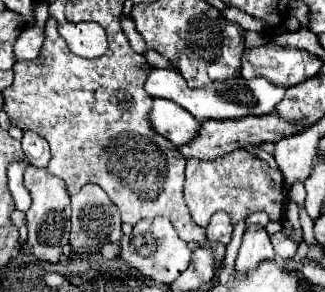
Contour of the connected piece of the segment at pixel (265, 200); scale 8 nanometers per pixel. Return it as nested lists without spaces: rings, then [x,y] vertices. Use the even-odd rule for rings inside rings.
[[[245,148],[233,150],[213,162],[197,162],[197,158],[187,160],[187,180],[185,180],[185,202],[189,206],[191,218],[197,226],[207,228],[211,216],[217,210],[225,210],[231,214],[233,224],[251,212],[263,210],[271,216],[271,220],[283,220],[287,202],[281,200],[281,184],[283,176],[279,170],[273,170],[265,160],[255,158]]]

